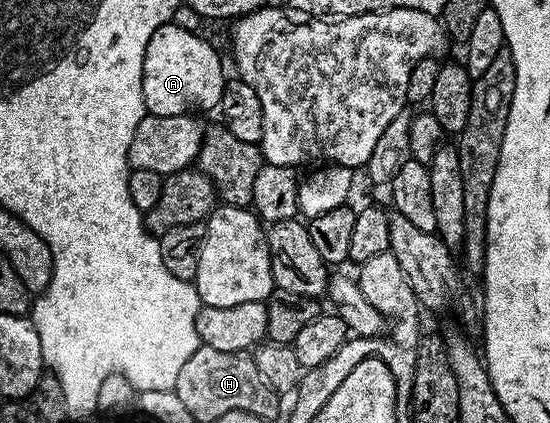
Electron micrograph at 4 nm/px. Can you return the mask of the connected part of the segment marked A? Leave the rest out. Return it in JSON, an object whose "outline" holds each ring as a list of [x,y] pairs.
{"outline":[[[174,23],[163,24],[150,38],[146,46],[146,58],[142,62],[142,98],[144,110],[150,116],[186,116],[201,114],[219,109],[224,93],[226,75],[224,64],[216,53],[216,48],[208,40],[203,40],[201,33],[191,32]]]}

